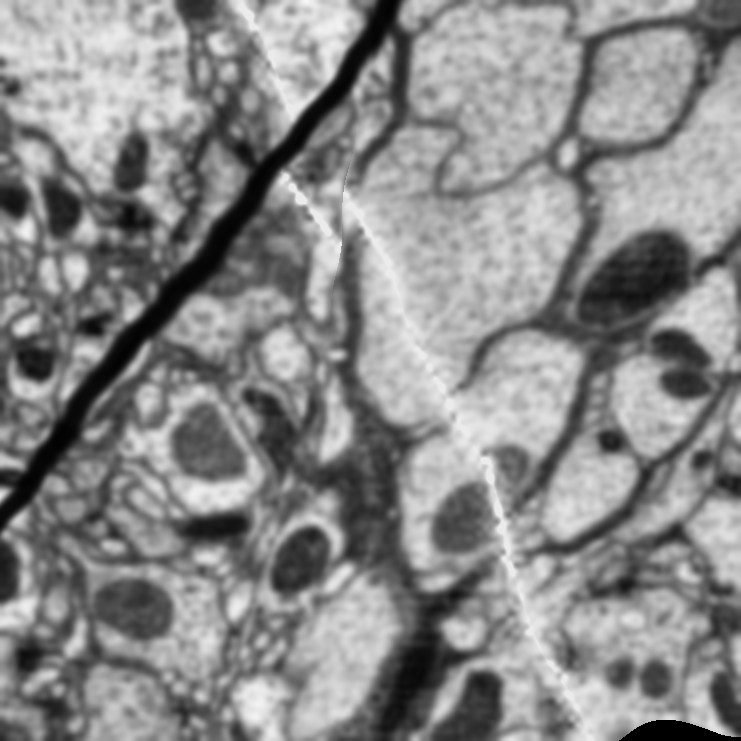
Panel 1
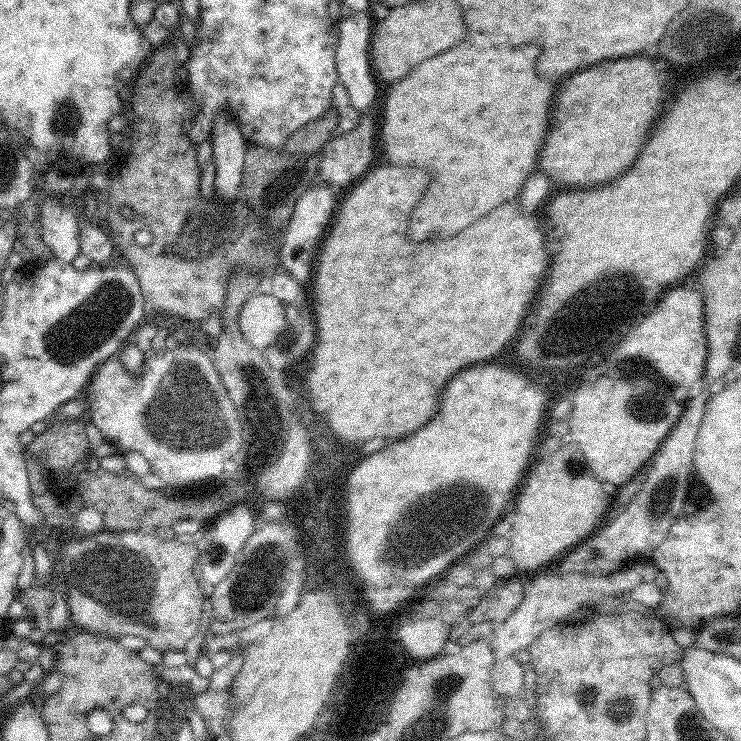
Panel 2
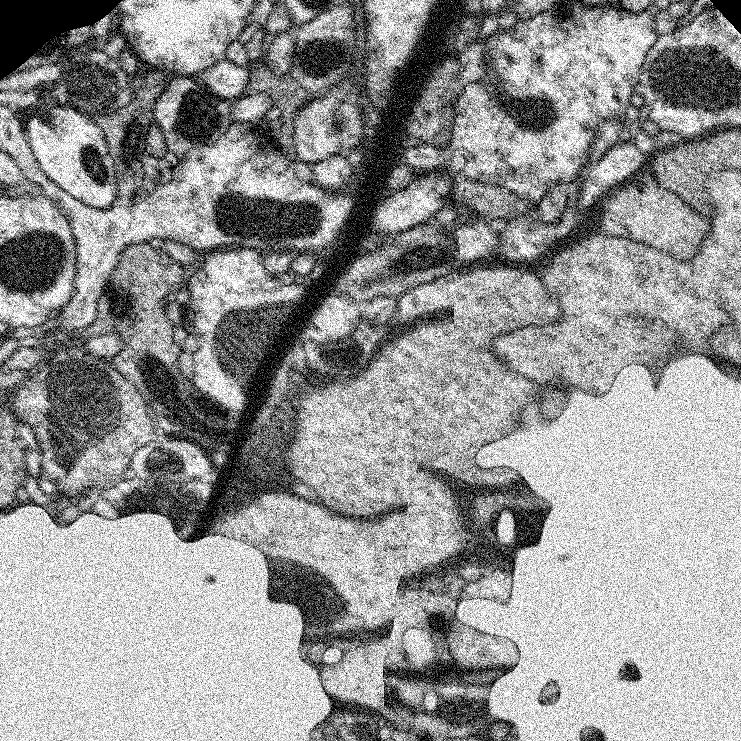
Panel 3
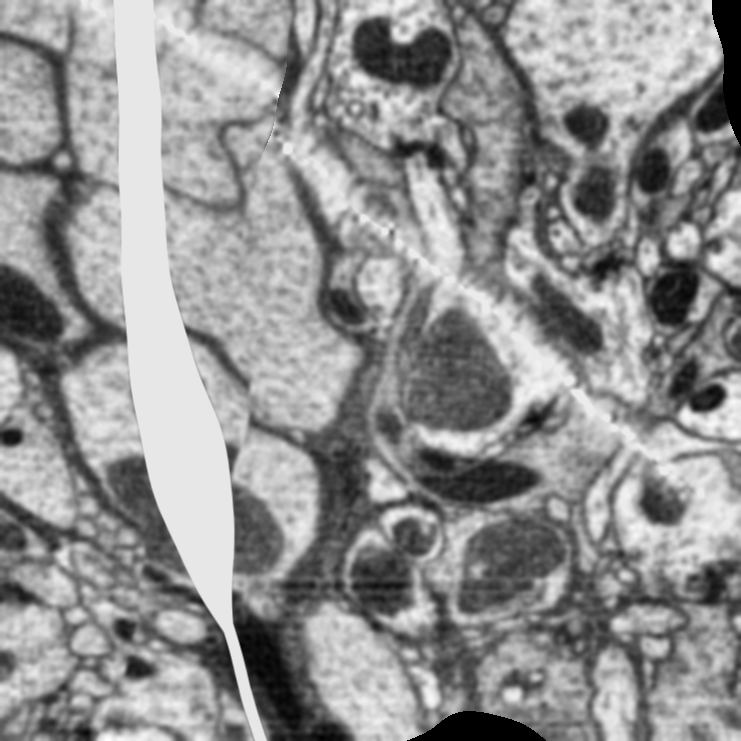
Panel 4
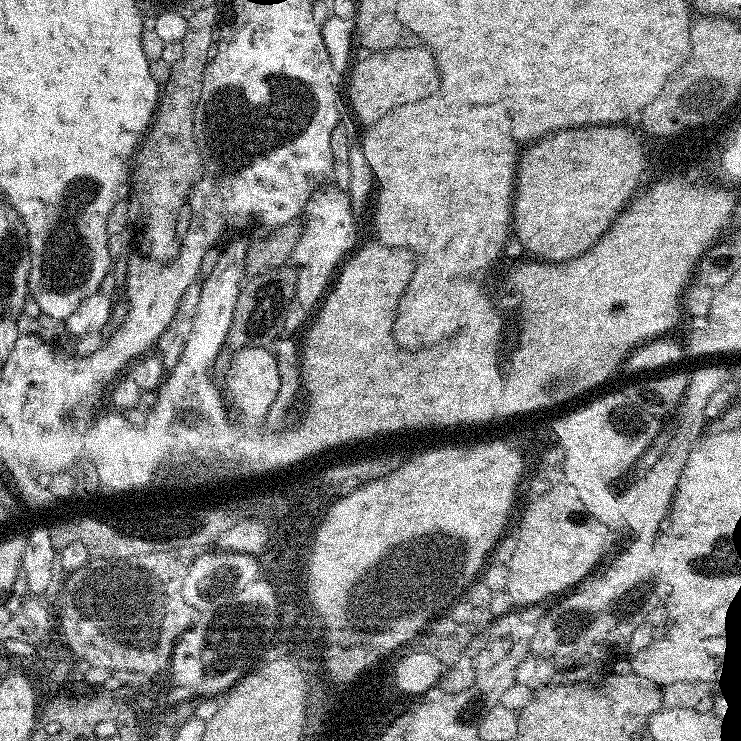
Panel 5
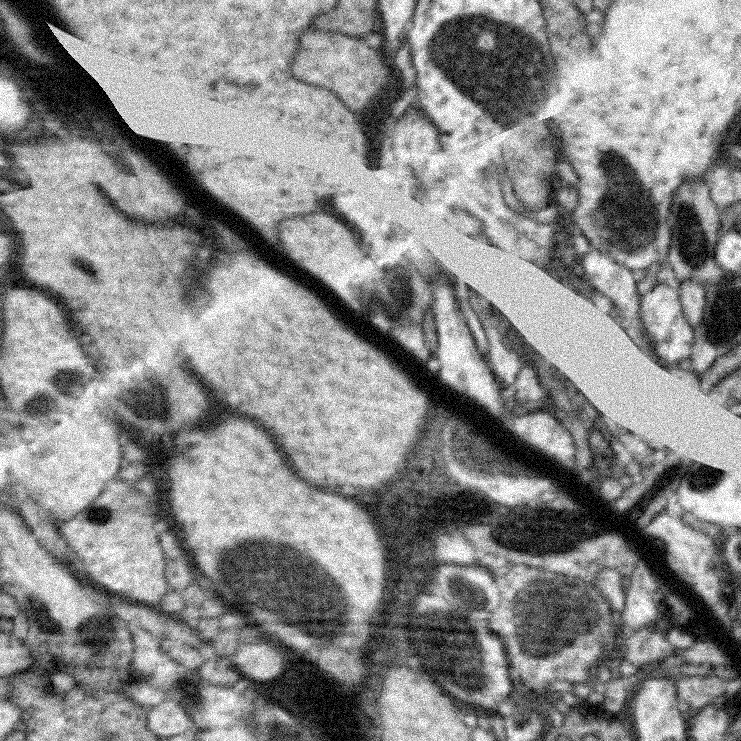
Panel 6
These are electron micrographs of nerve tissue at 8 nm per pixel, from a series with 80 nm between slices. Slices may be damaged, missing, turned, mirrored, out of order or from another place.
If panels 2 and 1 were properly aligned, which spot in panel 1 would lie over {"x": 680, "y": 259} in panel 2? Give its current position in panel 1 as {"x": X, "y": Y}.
{"x": 715, "y": 236}

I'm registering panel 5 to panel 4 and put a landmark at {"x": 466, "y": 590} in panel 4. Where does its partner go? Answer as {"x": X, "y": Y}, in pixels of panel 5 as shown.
{"x": 159, "y": 633}

